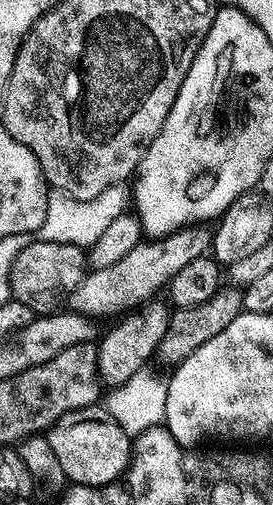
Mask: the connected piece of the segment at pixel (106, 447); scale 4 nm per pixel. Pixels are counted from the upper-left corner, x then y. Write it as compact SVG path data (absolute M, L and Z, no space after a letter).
M103 406L82 408L65 414L46 433L46 437L72 485L100 488L116 483L126 473L133 457L132 437Z

